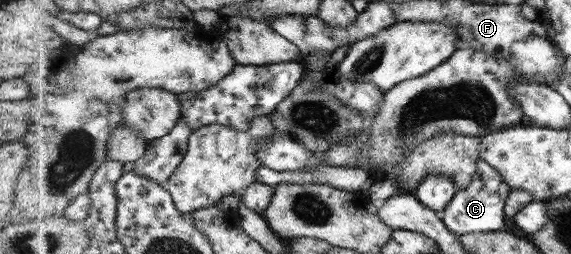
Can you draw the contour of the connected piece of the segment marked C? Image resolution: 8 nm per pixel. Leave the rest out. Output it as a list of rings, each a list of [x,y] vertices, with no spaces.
[[[482,158],[478,160],[477,174],[467,188],[456,189],[455,196],[443,210],[443,220],[446,221],[447,228],[455,235],[485,233],[501,230],[505,226],[506,200],[509,198],[510,185],[503,180],[502,173],[487,164]]]

